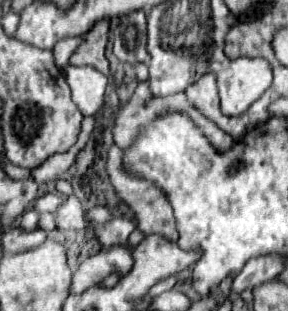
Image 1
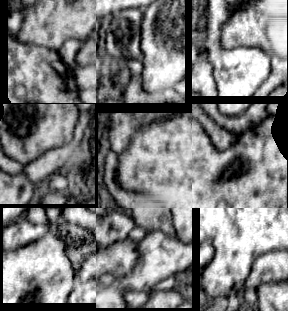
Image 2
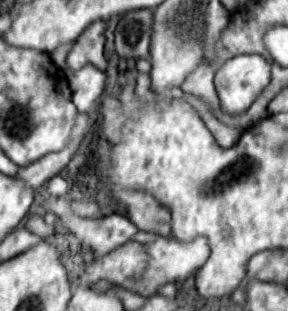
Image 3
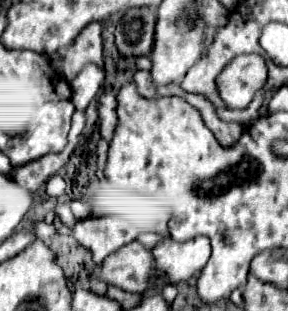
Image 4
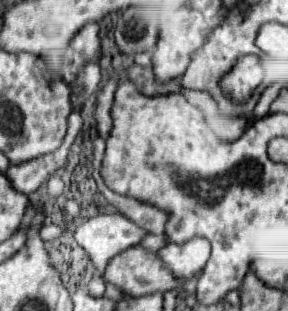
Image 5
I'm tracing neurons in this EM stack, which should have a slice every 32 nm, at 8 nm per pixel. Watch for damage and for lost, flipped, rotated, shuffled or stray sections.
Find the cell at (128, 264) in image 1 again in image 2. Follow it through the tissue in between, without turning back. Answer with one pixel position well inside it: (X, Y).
(121, 260)

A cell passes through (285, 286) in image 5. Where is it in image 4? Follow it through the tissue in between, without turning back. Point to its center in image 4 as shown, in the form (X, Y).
(279, 267)

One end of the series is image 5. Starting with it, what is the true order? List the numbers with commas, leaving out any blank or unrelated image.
5, 4, 3, 2, 1

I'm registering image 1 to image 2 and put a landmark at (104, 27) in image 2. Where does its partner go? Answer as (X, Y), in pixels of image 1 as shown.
(111, 28)

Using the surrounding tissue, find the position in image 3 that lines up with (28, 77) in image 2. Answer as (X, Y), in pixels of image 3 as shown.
(20, 78)

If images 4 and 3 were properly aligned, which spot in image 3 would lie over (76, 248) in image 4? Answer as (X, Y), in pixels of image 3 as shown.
(76, 248)

